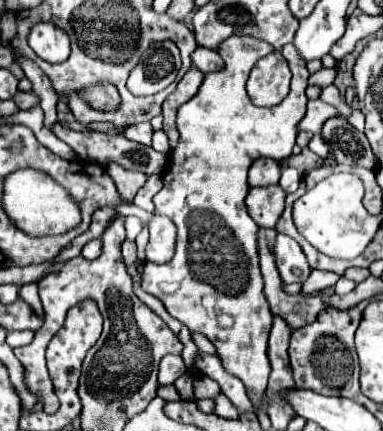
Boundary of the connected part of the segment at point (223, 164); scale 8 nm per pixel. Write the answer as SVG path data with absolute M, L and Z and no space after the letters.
M248 36L226 38L222 42L222 48L218 48L218 54L224 60L224 68L218 72L206 74L202 88L196 92L196 96L190 98L186 104L182 104L182 108L178 108L176 128L180 132L180 138L168 156L170 160L162 176L164 186L154 196L156 212L162 216L168 216L178 228L176 254L168 264L162 264L162 266L146 264L142 272L142 288L148 294L154 294L156 298L160 298L170 316L186 324L192 332L202 332L216 346L216 354L220 356L226 372L230 372L232 376L244 382L248 396L254 404L254 412L262 408L264 390L270 376L268 334L270 334L272 314L262 294L264 286L262 286L262 274L258 268L258 230L260 228L248 216L244 206L244 198L250 190L246 182L246 174L250 164L256 158L266 156L280 162L292 154L292 148L296 144L296 134L298 134L298 122L306 114L306 104L308 104L306 88L310 78L306 62L302 60L302 56L298 56L298 50L294 50L292 44L286 44L286 48L282 48L282 54L288 60L292 70L290 94L278 106L272 106L272 108L254 106L244 86L252 66L262 56L268 56L270 50L274 52L270 44L248 38Z

